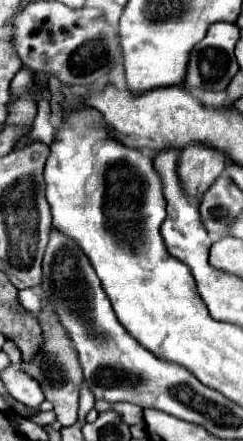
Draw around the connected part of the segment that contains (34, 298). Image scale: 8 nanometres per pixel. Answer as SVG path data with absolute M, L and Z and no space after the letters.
M22 289L22 291L18 293L18 299L20 299L20 303L22 303L30 313L34 313L34 315L38 315L38 313L42 311L40 297L38 297L32 289Z

